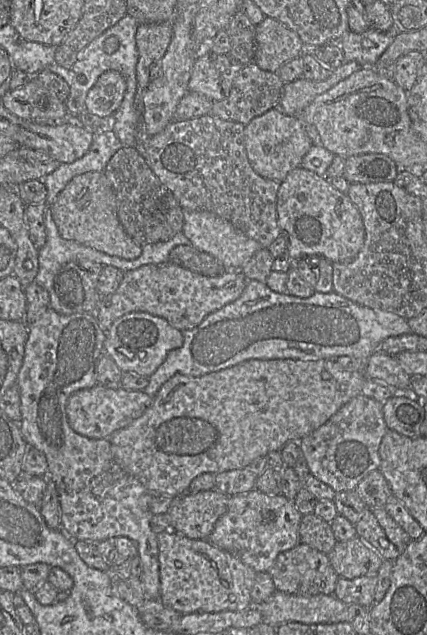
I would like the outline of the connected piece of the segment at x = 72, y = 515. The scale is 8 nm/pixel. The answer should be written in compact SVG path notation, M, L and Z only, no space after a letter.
M48 308L35 322L27 325L28 338L25 343L24 357L21 368L18 373L16 385L20 392L20 410L21 421L19 422L21 434L29 447L37 448L42 451L47 460L48 471L47 479L54 483L59 496L59 502L61 507L61 529L67 536L74 541L85 541L90 543L99 543L105 540L109 540L115 537L126 537L134 541L138 548L138 557L142 562L142 575L140 580L142 581L144 591L147 598L159 599L160 596L160 576L159 576L159 560L158 560L158 541L157 535L151 529L152 513L150 512L150 504L153 501L155 495L147 490L136 478L125 472L119 464L115 461L111 443L109 439L90 439L86 436L82 436L76 433L69 425L67 418L67 402L69 397L81 390L91 388L97 385L96 378L96 365L99 358L104 354L104 342L106 340L106 332L103 331L93 313L75 313L71 315L62 315L54 311L52 308Z

